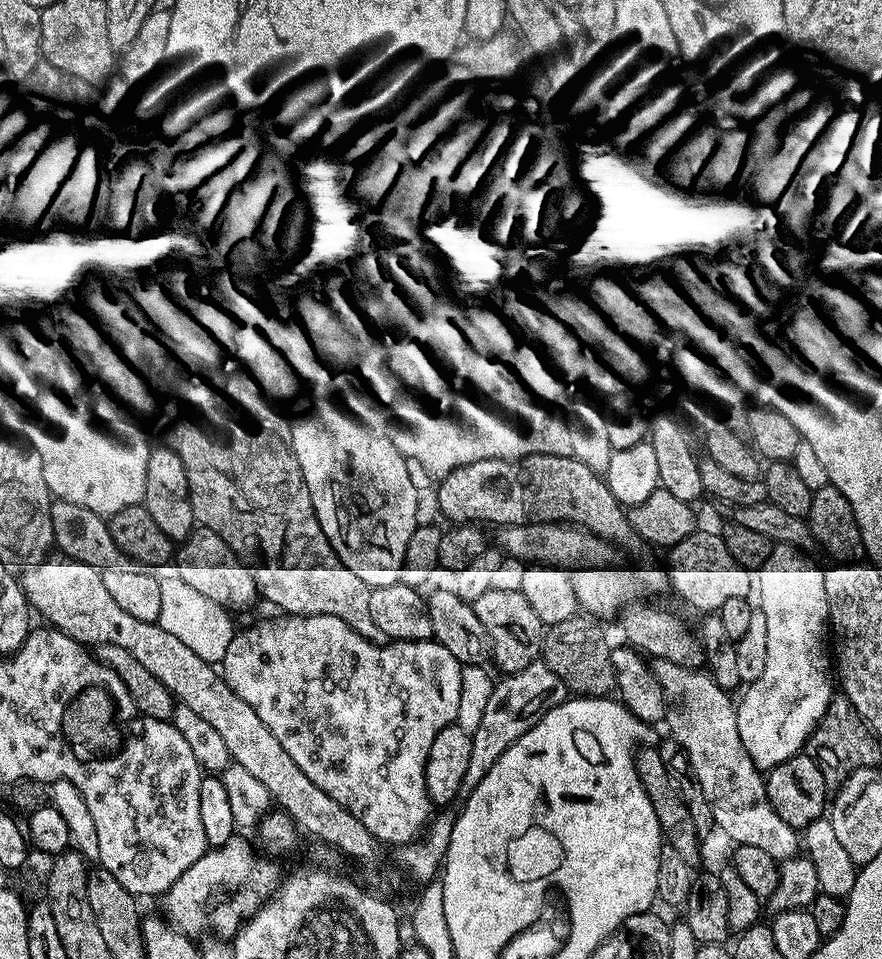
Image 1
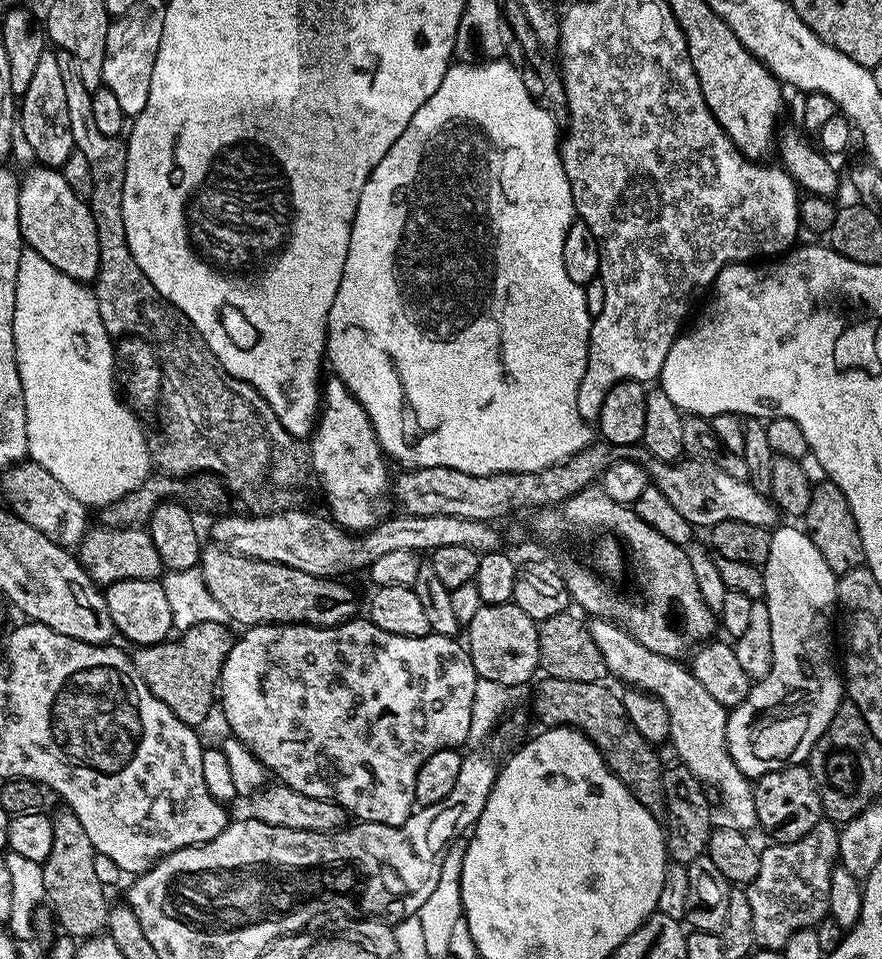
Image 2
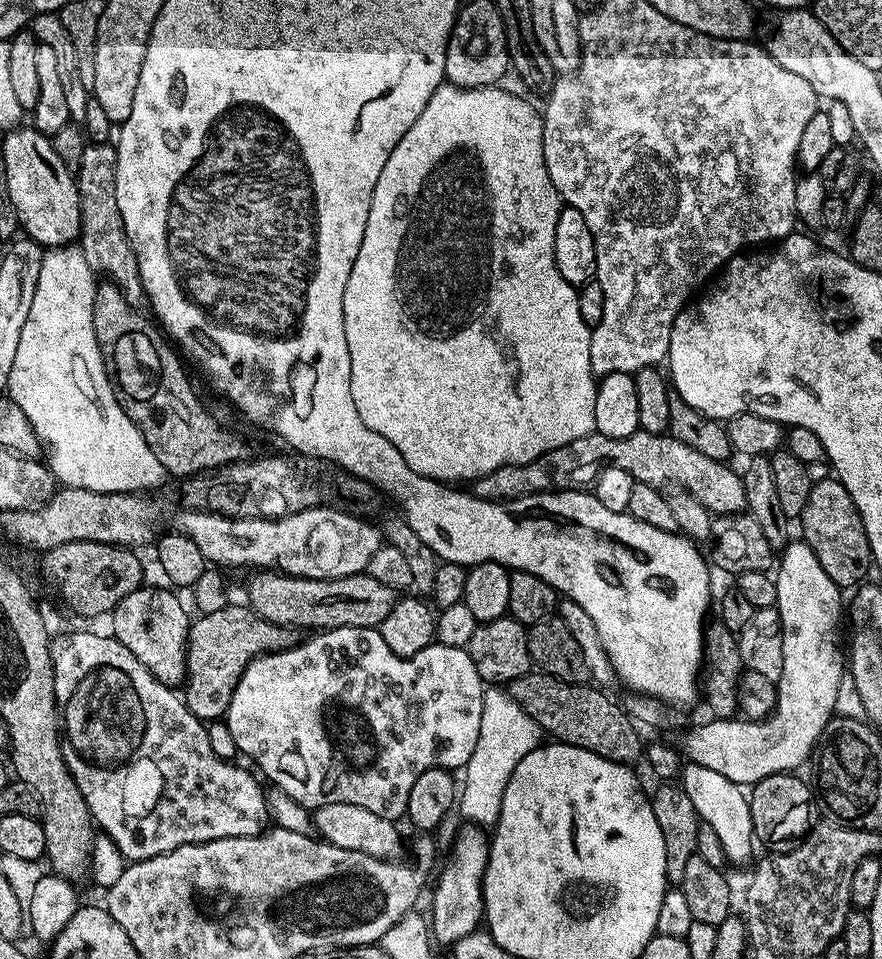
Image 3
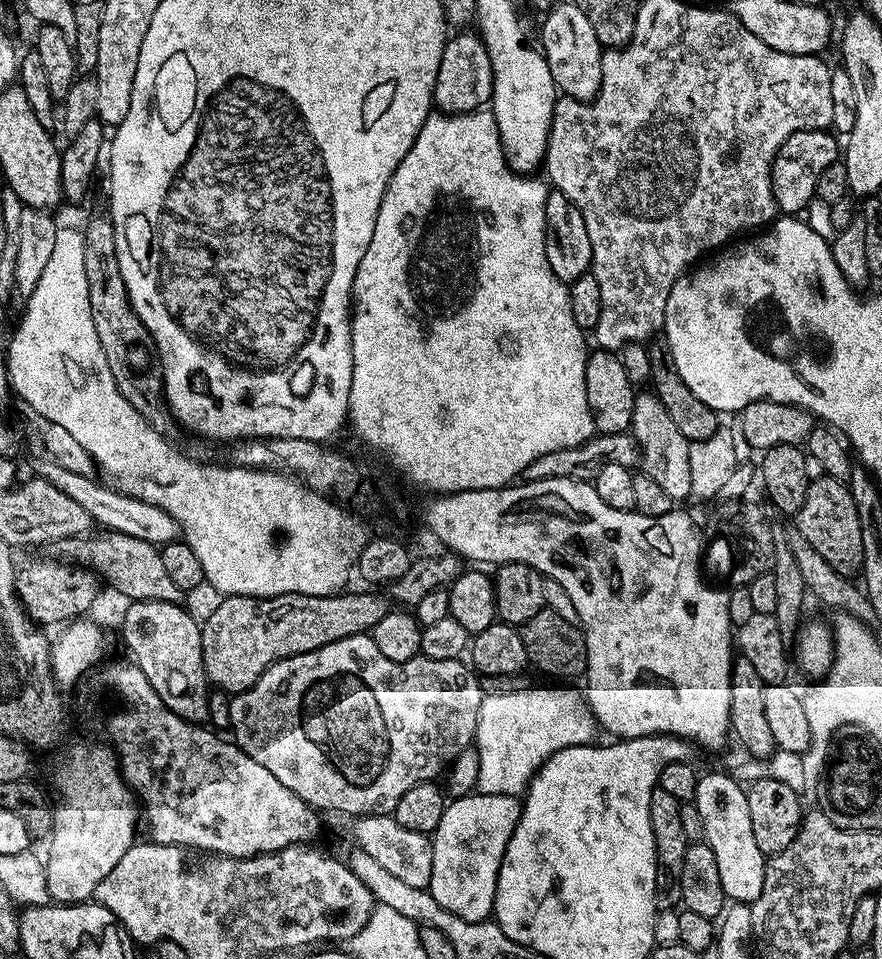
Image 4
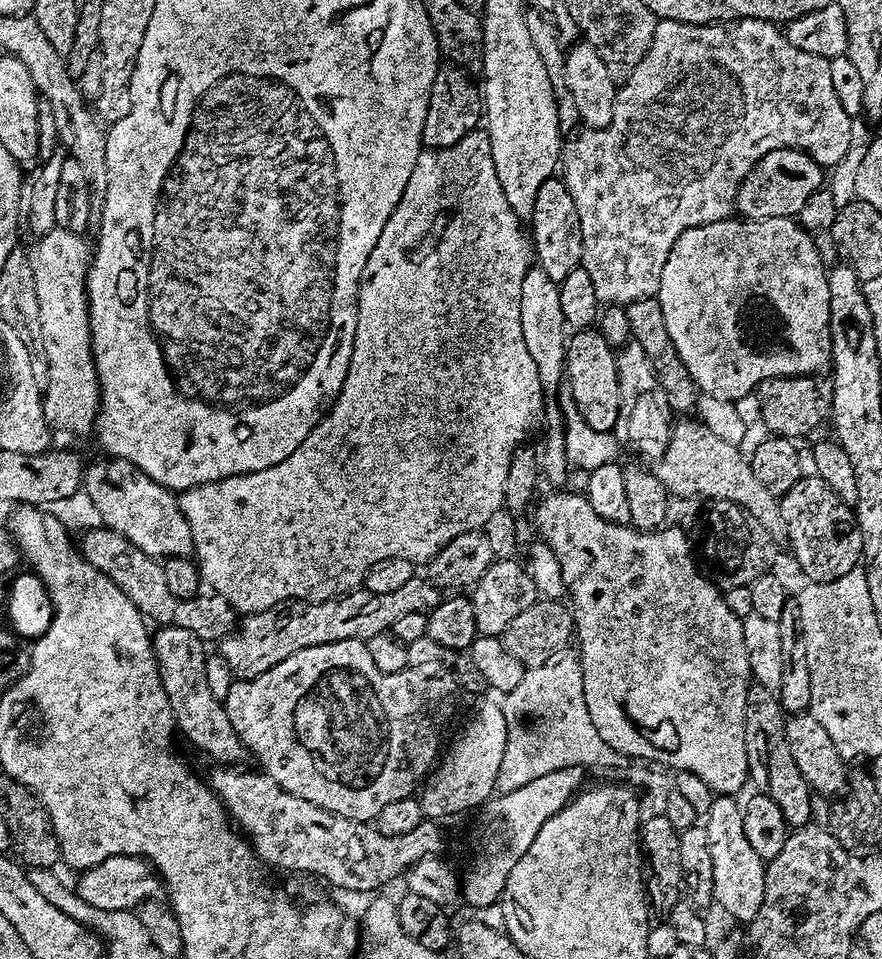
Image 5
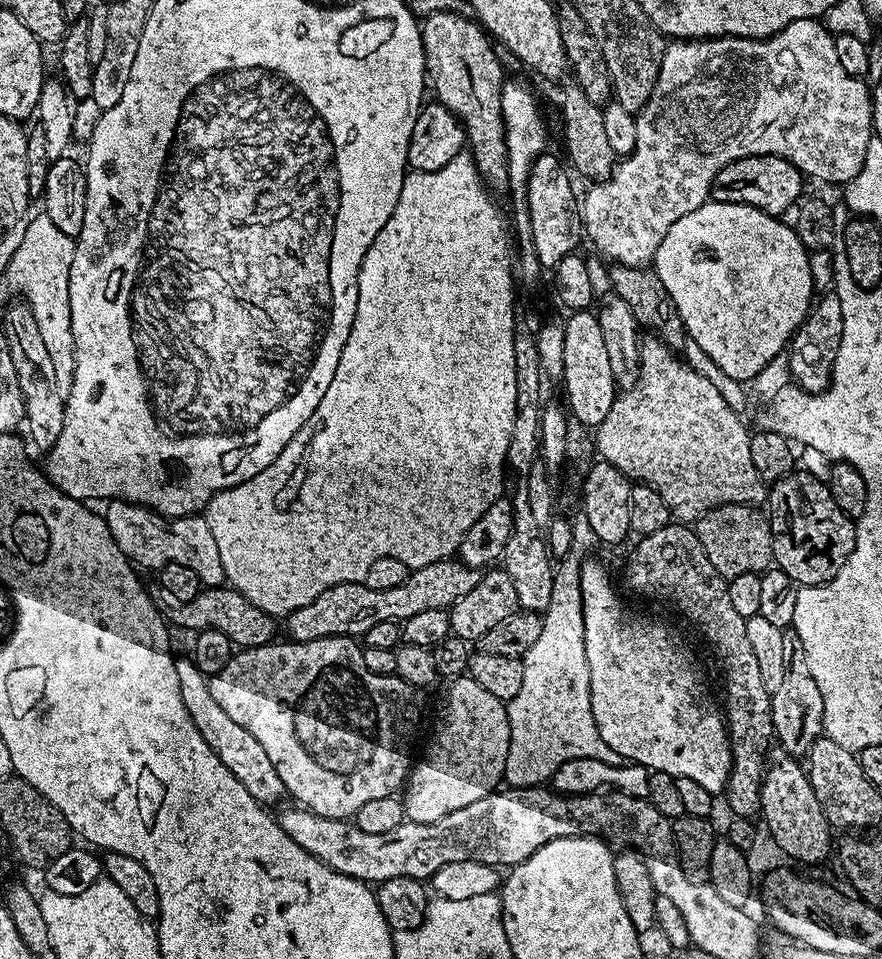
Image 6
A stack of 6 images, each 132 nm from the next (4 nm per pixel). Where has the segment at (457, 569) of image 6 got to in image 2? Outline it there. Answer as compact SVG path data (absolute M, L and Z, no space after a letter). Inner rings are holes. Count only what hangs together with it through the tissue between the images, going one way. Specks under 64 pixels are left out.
M218 621L202 622L201 624L195 625L192 628L188 628L184 631L181 631L179 635L175 637L175 639L169 638L165 640L163 644L150 644L147 646L140 646L137 647L135 651L131 653L132 662L138 670L138 674L142 678L142 682L146 682L146 686L149 688L149 690L152 691L152 693L154 693L154 695L156 695L159 700L164 702L166 706L170 708L170 710L174 710L174 714L178 719L180 719L182 722L186 722L194 729L199 729L201 727L200 723L202 723L203 720L211 714L212 704L214 708L214 701L217 699L218 696L220 671L222 670L222 666L226 662L226 658L230 654L230 650L232 649L232 641L234 639L233 633L228 633L228 627L229 625L227 623L220 623Z

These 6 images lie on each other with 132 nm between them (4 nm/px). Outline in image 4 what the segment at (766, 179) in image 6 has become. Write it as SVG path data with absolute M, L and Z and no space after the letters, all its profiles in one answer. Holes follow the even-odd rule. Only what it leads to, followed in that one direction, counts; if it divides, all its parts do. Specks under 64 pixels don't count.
M815 128L790 134L790 138L782 142L772 163L772 193L776 207L781 213L800 214L807 209L815 197L822 170L841 159L842 148L838 140L836 144L835 138L837 139L831 131Z

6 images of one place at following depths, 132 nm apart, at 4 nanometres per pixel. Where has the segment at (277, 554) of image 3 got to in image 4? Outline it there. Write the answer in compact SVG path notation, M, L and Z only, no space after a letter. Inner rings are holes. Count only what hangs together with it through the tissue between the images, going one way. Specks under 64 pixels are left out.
M44 458L44 461L37 466L35 475L58 486L62 494L70 494L70 498L74 498L74 502L78 502L78 506L82 506L82 510L90 514L93 525L101 529L118 534L130 534L130 538L139 538L141 542L150 542L157 546L173 543L180 536L180 528L174 522L174 518L166 514L166 510L152 506L150 502L142 502L138 498L128 496L115 486L109 487L107 483L99 484L92 476L74 474L58 466L51 458Z

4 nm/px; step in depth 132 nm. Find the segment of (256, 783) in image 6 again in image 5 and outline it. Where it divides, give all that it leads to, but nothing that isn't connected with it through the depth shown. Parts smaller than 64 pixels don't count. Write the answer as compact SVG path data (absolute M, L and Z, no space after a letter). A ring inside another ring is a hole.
M163 626L155 629L152 639L152 650L156 655L156 665L170 702L170 710L176 719L176 727L181 737L185 736L200 752L205 752L210 759L220 766L236 766L246 756L243 742L238 738L223 703L216 700L206 686L205 675L205 641L199 640L190 630L178 626Z

